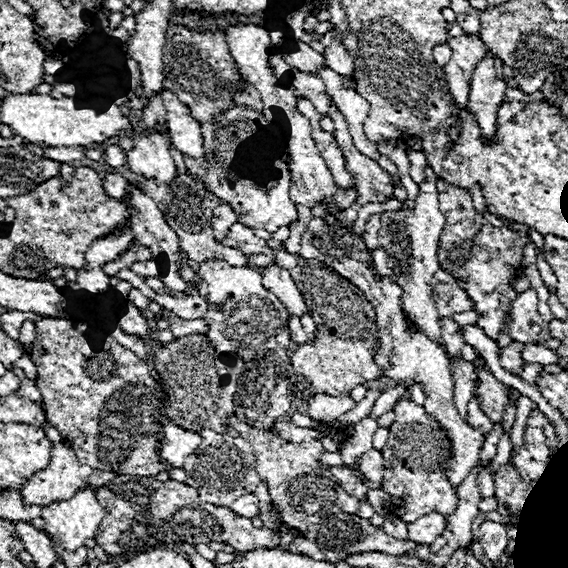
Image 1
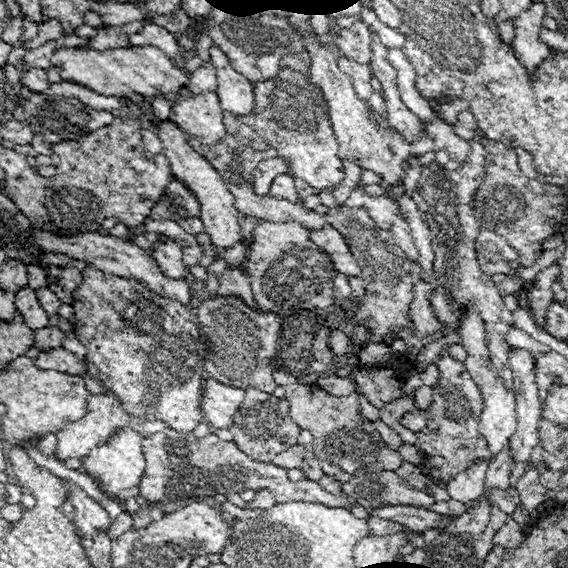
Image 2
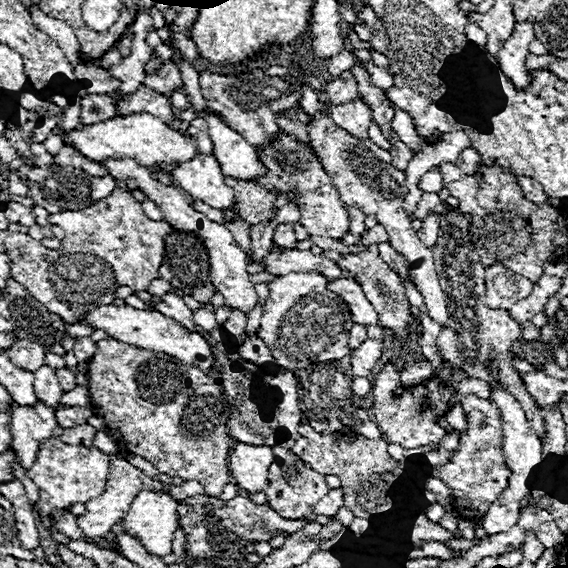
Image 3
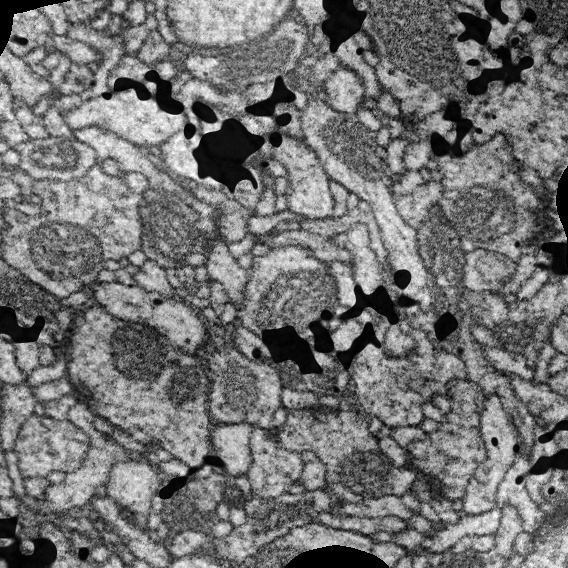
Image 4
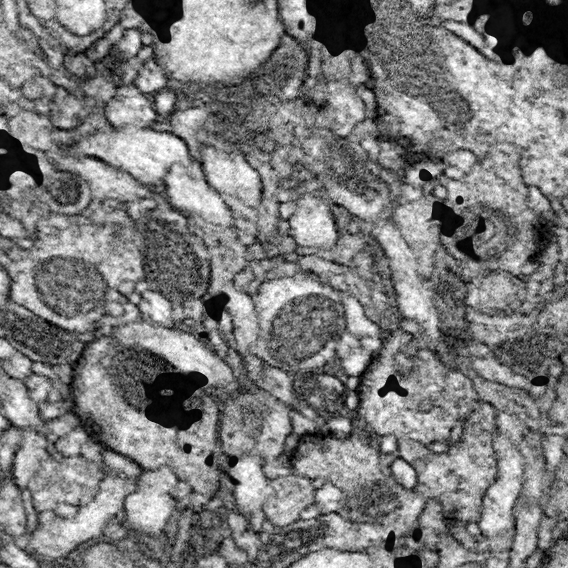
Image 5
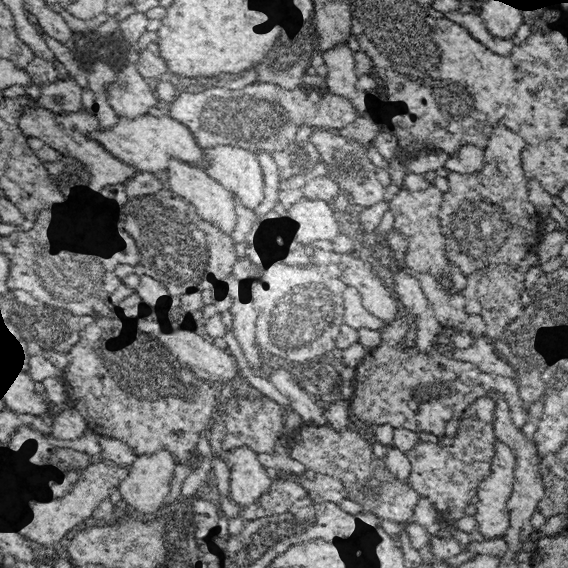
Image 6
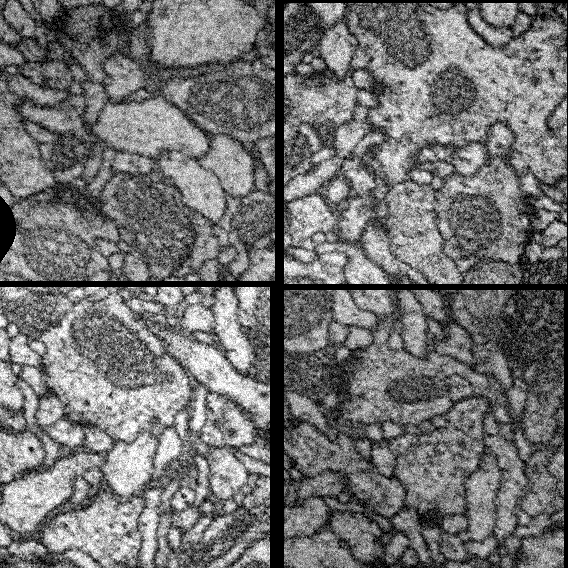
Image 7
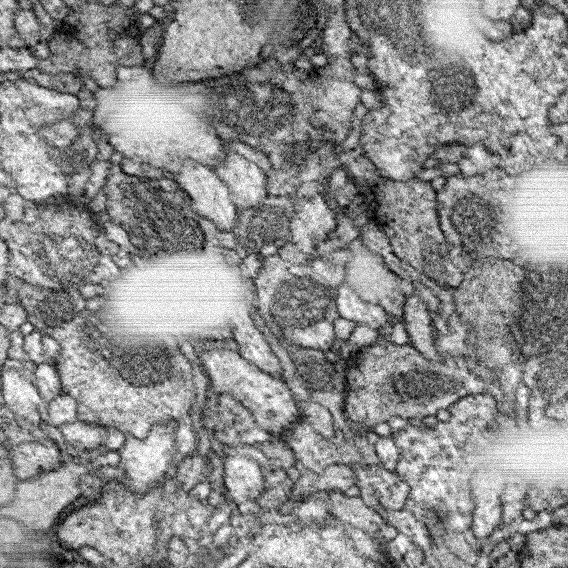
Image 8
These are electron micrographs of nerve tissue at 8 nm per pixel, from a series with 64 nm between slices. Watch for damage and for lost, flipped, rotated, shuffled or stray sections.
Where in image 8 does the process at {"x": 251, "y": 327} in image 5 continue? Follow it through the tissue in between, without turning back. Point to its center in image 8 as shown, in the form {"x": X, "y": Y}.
{"x": 251, "y": 344}

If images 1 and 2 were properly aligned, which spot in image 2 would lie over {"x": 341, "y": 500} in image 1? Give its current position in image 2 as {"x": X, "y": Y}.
{"x": 383, "y": 453}

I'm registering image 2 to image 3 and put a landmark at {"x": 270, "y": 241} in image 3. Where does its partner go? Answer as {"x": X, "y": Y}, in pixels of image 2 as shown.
{"x": 264, "y": 189}

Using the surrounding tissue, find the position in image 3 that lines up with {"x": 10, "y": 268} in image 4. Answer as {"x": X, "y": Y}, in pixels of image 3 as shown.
{"x": 27, "y": 299}

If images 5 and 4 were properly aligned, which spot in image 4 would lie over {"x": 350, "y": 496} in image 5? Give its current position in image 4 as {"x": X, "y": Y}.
{"x": 337, "y": 473}

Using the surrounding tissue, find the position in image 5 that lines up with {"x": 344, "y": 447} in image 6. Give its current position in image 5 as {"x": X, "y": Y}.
{"x": 349, "y": 457}

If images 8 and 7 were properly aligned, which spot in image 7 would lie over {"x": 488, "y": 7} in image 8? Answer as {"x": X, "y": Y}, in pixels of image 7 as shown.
{"x": 487, "y": 10}

